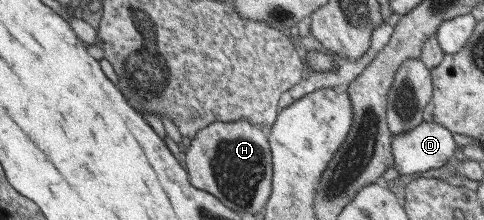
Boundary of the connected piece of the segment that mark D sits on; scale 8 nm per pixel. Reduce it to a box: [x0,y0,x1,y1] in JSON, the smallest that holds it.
[393,121,455,174]

